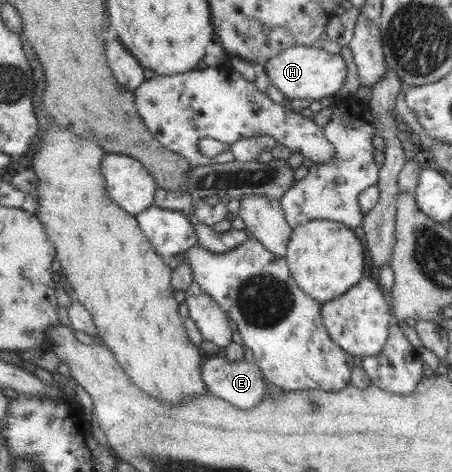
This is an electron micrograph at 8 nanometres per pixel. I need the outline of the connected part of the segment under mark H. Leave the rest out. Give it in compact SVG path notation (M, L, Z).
M319 45L294 46L283 49L262 66L270 84L276 86L288 101L292 99L316 100L336 93L346 81L346 62L340 54L332 55Z

